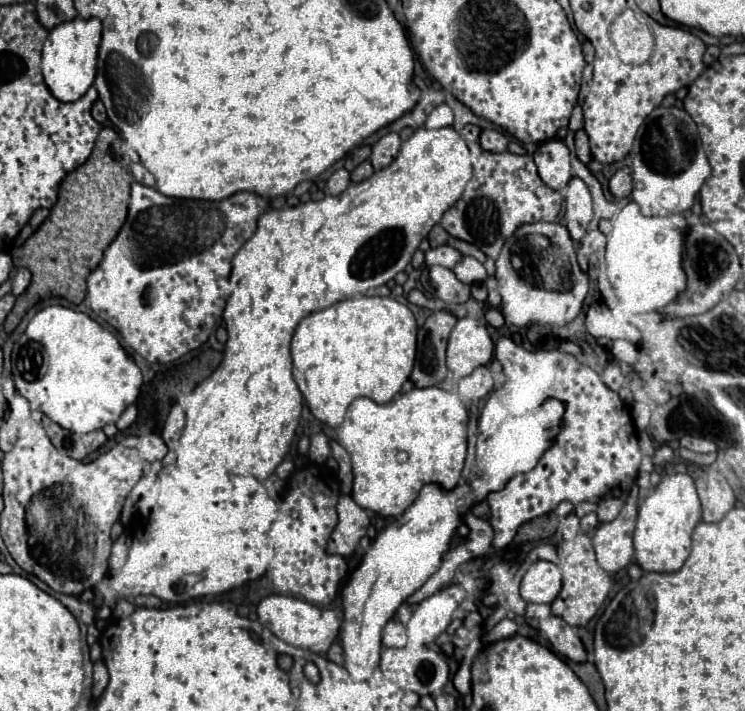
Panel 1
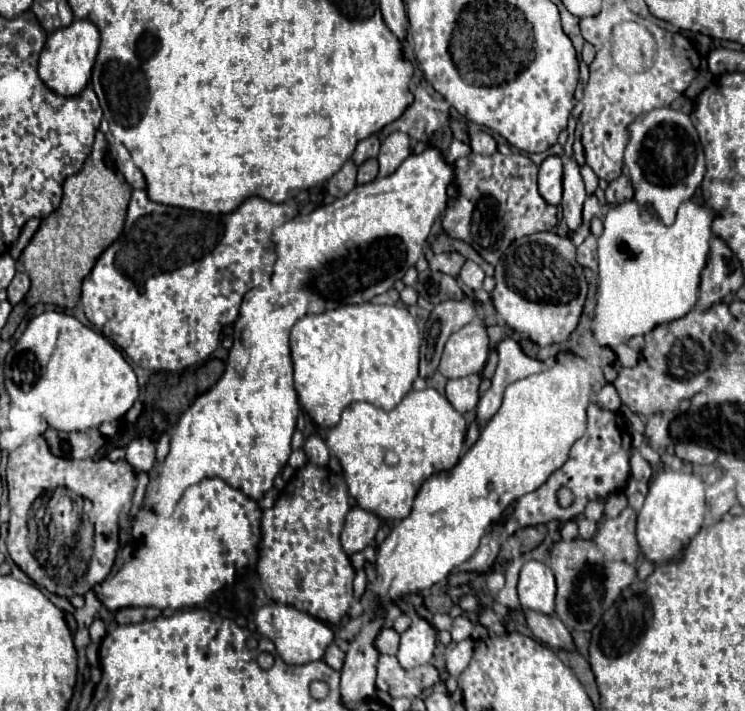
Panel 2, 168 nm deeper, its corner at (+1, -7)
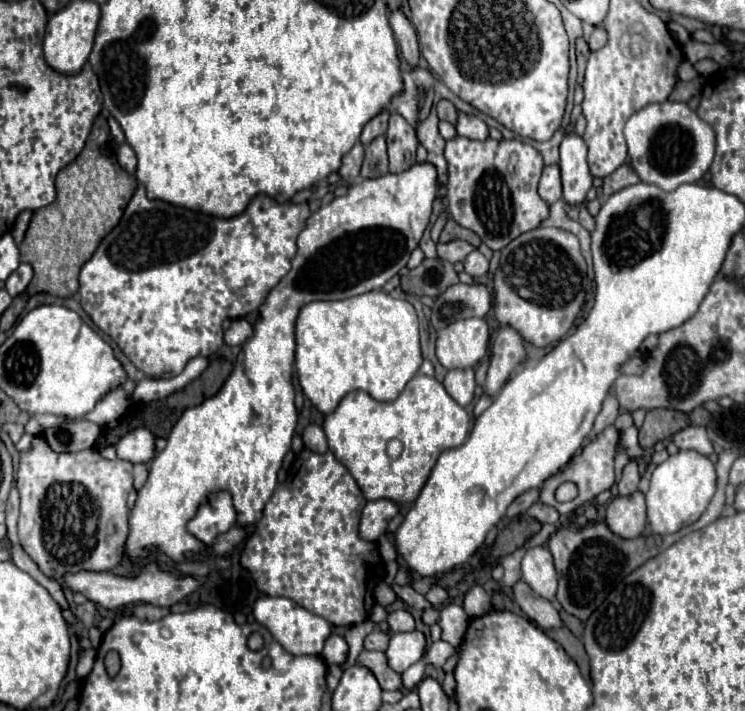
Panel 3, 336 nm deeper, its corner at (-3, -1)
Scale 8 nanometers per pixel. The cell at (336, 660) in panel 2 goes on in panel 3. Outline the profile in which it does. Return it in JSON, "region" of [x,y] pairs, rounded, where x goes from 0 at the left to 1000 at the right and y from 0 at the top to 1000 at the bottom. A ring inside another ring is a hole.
{"region":[[[447,892],[447,895],[442,895],[442,900],[436,900],[436,911],[434,911],[431,923],[439,934],[458,937],[466,928],[466,914],[468,911],[466,911],[463,897],[455,892]]]}

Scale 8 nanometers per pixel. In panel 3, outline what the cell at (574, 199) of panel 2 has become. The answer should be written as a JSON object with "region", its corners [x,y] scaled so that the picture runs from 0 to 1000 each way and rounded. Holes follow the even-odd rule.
{"region":[[[758,188],[753,200],[753,256],[756,256],[756,281],[764,290],[777,290],[785,281],[788,267],[796,262],[796,248],[788,233],[788,208],[783,194],[774,188]]]}

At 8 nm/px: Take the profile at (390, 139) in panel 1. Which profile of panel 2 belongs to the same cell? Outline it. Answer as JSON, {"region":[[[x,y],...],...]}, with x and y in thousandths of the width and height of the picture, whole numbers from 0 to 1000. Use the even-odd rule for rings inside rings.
{"region":[[[528,186],[514,197],[511,214],[506,219],[509,248],[522,248],[538,233],[538,228],[552,217],[549,200],[552,197],[549,197],[549,191],[544,186]]]}

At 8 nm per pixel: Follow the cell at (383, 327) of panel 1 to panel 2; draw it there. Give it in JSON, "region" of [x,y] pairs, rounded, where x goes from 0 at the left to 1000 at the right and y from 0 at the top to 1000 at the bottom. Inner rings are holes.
{"region":[[[463,428],[431,442],[401,447],[391,461],[391,506],[396,520],[396,551],[404,571],[434,602],[450,599],[458,579],[471,565],[495,565],[514,577],[528,577],[562,529],[562,484],[565,475],[560,453],[541,428]]]}

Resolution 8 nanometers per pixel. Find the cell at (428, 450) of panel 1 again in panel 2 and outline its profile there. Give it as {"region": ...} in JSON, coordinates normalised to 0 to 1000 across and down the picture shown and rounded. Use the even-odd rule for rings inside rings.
{"region":[[[570,546],[546,551],[546,557],[522,579],[495,565],[468,568],[460,577],[458,591],[439,605],[436,622],[458,650],[463,675],[479,709],[487,717],[501,720],[511,731],[530,734],[541,731],[549,723],[557,695],[576,669],[595,661],[605,661],[616,650],[624,630],[624,610],[627,610],[627,591],[600,565],[600,560],[592,551],[587,551],[584,546]]]}

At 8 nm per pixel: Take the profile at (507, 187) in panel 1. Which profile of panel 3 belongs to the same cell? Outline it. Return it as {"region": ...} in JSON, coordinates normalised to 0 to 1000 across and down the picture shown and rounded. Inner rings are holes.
{"region":[[[613,191],[600,200],[597,225],[603,233],[600,295],[605,307],[638,326],[662,354],[737,307],[737,287],[721,270],[729,222],[713,203],[662,194],[643,200]]]}

